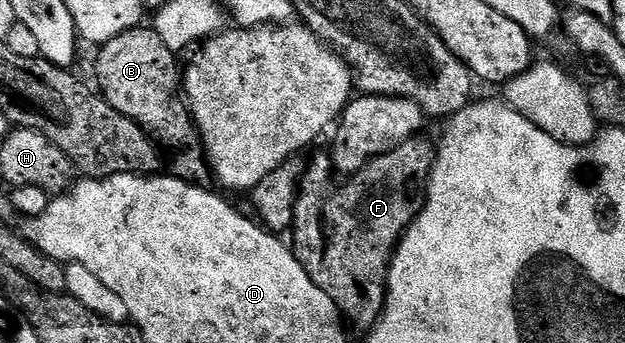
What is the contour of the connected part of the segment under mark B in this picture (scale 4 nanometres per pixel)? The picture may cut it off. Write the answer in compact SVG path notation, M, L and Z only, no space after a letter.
M153 28L143 29L121 32L121 36L113 36L113 40L98 47L99 59L95 62L95 78L99 81L98 93L110 106L117 108L121 116L129 116L129 120L136 122L155 139L165 151L166 157L167 154L171 157L170 173L174 177L196 184L210 183L213 175L210 166L207 165L207 153L199 135L199 128L192 120L191 112L181 93L181 62L179 66L177 54L170 50L169 45L161 40L161 36Z

